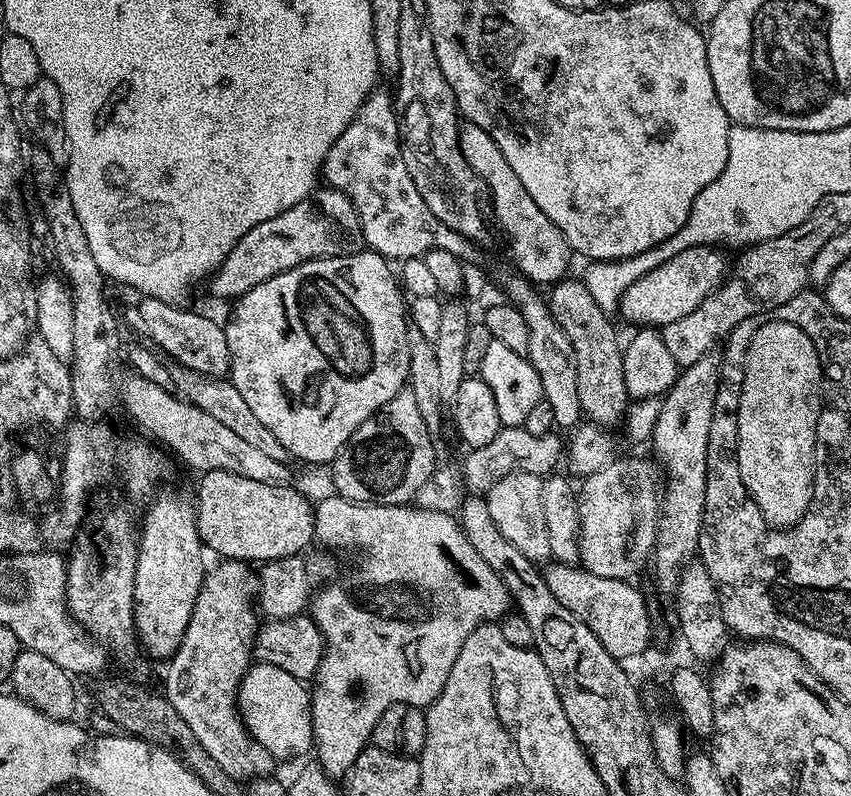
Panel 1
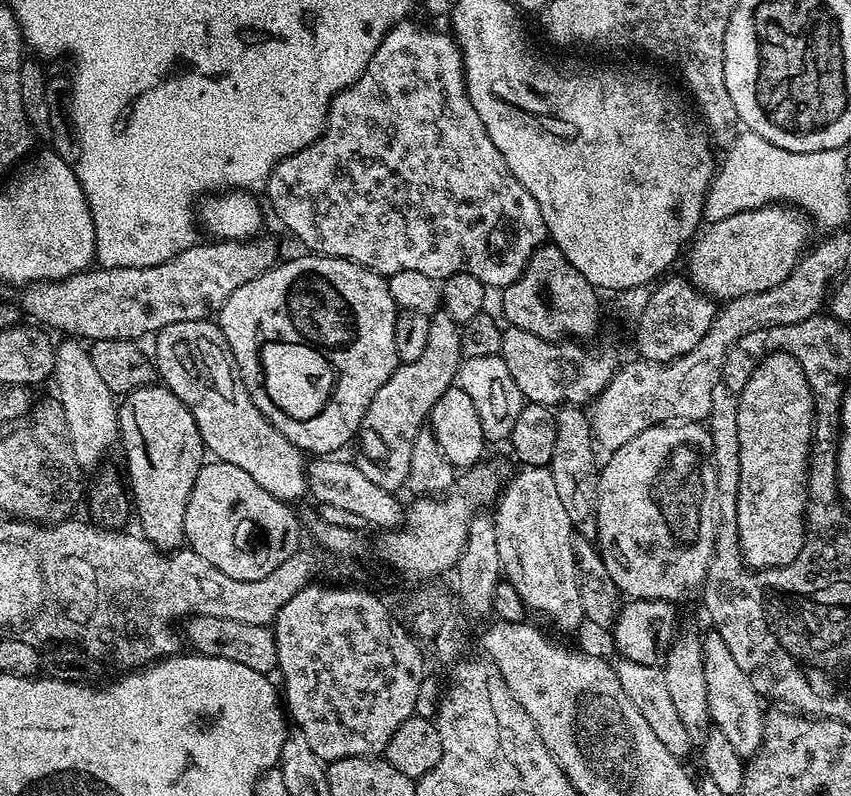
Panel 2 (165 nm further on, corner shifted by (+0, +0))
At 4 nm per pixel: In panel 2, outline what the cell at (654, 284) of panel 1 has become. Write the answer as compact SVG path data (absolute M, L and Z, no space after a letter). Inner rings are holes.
M769 206L756 208L753 212L730 214L730 218L722 218L722 222L708 224L691 241L686 252L687 279L716 302L770 290L789 276L804 255L808 224L809 217L791 206Z

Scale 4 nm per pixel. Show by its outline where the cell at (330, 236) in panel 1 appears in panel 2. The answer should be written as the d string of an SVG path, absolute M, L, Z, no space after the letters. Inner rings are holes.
M264 239L197 242L158 266L93 266L65 280L27 285L18 307L25 317L33 316L37 325L57 328L68 338L139 341L143 332L155 334L174 322L209 319L238 286L276 267L276 244Z

